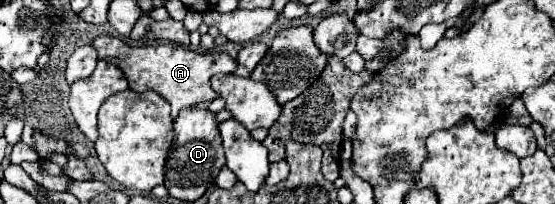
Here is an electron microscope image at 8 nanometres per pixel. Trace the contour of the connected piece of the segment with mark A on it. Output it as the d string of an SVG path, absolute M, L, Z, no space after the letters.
M102 35L92 41L92 47L96 47L98 57L102 61L110 61L124 71L130 89L140 93L152 89L160 93L172 105L172 117L176 117L178 111L182 111L184 107L196 107L204 101L210 103L216 97L216 93L210 87L210 77L216 73L232 73L236 69L236 61L230 59L226 53L200 55L182 47L174 47L170 43L130 47L118 37Z

